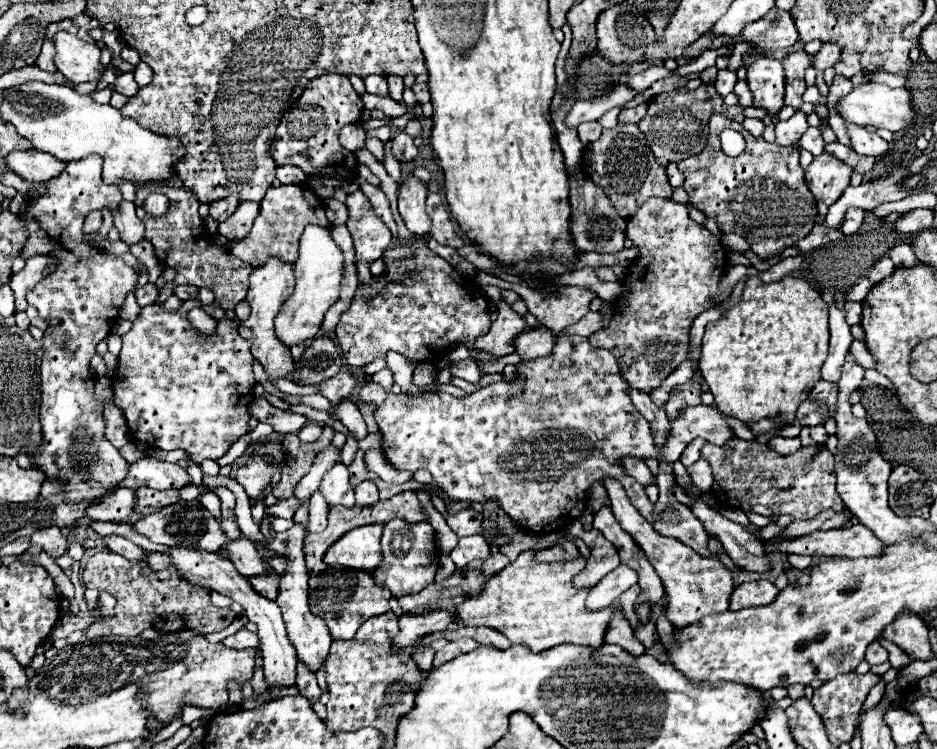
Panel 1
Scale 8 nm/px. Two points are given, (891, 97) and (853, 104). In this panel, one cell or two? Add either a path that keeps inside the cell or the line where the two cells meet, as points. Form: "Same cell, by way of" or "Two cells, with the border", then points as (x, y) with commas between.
Same cell, by way of (872, 101)

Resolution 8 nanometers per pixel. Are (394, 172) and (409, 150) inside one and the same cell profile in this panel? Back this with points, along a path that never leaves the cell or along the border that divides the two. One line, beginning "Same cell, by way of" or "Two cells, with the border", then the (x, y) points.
Two cells, with the border (391, 139), (393, 141), (393, 146), (391, 148), (392, 155), (400, 163)

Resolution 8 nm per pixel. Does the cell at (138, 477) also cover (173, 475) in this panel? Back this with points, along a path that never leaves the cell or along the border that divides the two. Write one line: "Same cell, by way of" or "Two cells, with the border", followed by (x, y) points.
Same cell, by way of (156, 472)

